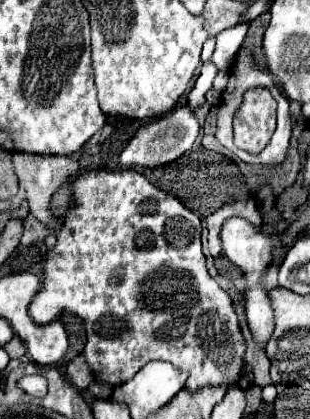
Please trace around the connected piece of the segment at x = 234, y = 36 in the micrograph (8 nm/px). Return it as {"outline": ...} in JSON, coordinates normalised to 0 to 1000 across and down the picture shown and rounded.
{"outline":[[[803,55],[758,60],[752,69],[726,69],[700,84],[700,112],[681,131],[681,150],[700,155],[700,165],[739,165],[752,155],[752,141],[797,84]]]}

